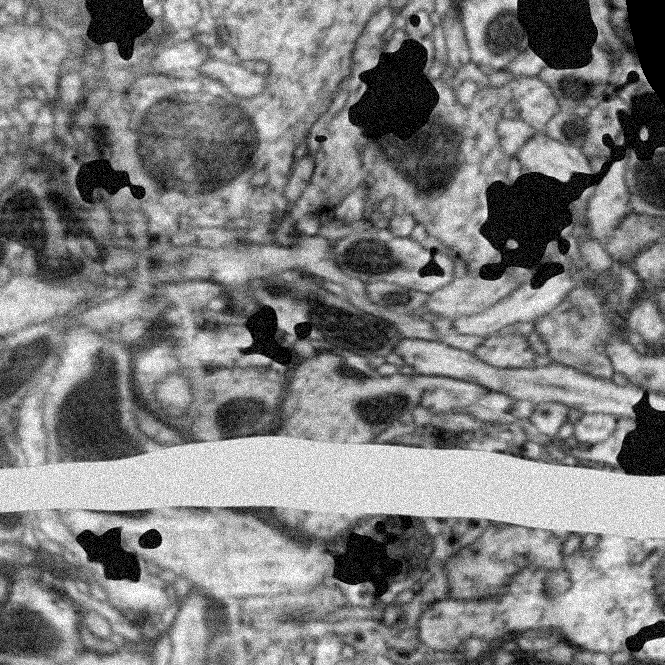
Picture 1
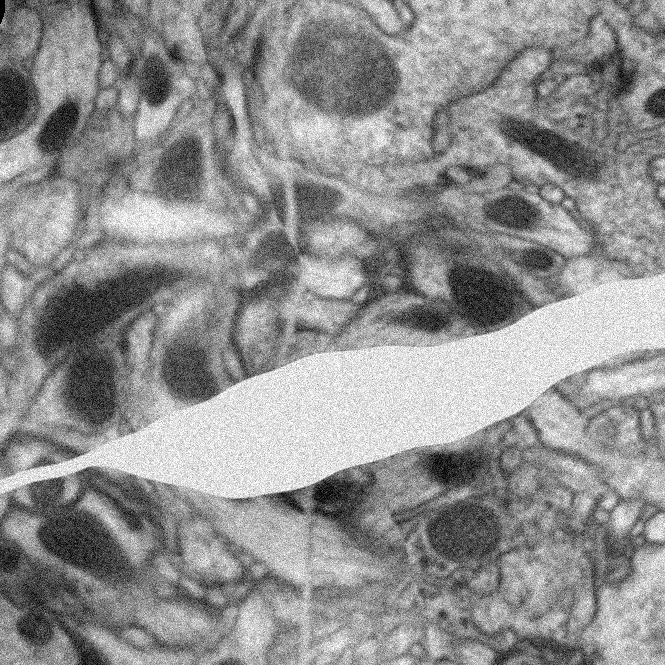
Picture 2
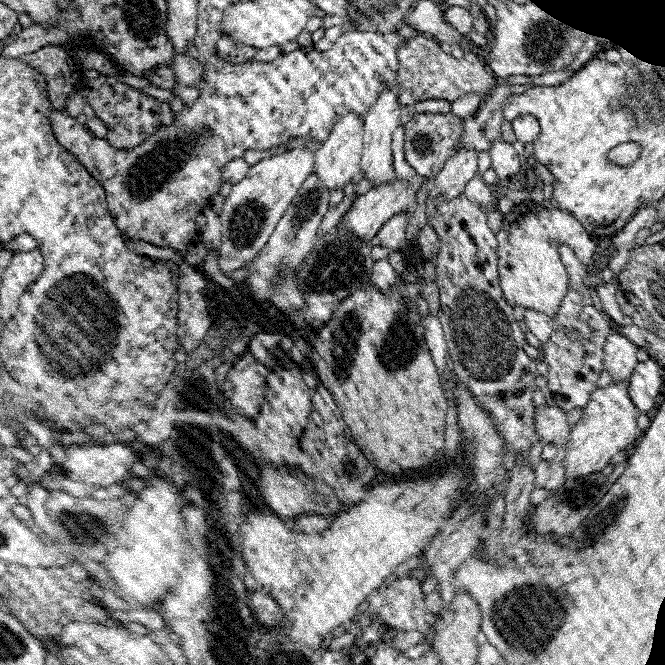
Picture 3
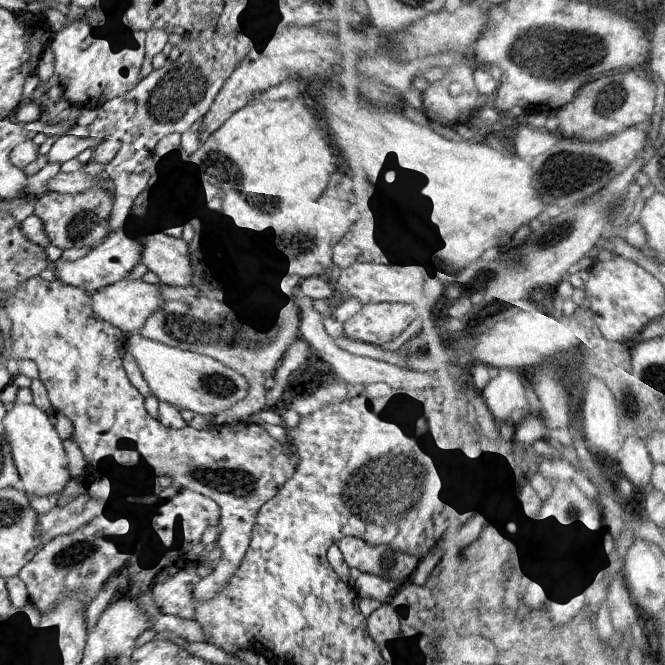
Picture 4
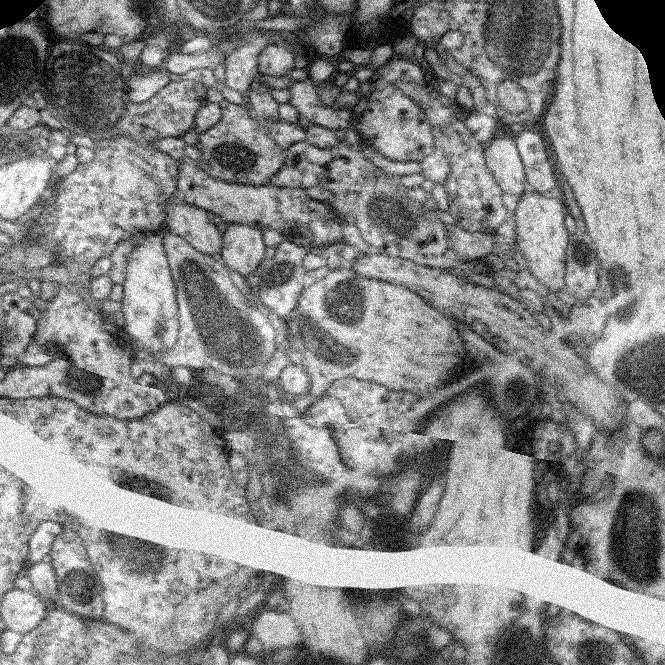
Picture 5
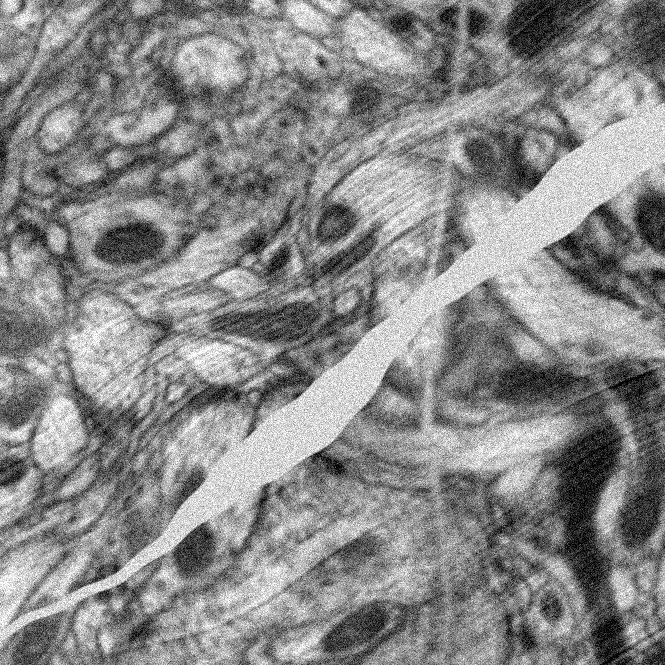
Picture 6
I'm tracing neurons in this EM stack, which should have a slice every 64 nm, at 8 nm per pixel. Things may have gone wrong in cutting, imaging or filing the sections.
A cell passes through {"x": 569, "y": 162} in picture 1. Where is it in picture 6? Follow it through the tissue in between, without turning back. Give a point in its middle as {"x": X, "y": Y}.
{"x": 61, "y": 442}

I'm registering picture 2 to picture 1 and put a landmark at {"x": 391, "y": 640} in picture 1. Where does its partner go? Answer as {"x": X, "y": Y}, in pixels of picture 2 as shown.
{"x": 444, "y": 606}

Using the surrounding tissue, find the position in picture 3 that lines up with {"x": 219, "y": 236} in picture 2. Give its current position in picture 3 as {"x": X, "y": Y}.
{"x": 173, "y": 506}

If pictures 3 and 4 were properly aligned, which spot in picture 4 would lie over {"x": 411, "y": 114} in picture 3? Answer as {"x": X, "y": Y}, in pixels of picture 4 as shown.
{"x": 54, "y": 248}

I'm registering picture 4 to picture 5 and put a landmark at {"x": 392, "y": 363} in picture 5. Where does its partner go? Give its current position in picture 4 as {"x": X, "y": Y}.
{"x": 302, "y": 172}

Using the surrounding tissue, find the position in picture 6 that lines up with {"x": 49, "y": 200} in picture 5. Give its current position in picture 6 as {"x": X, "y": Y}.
{"x": 87, "y": 404}

